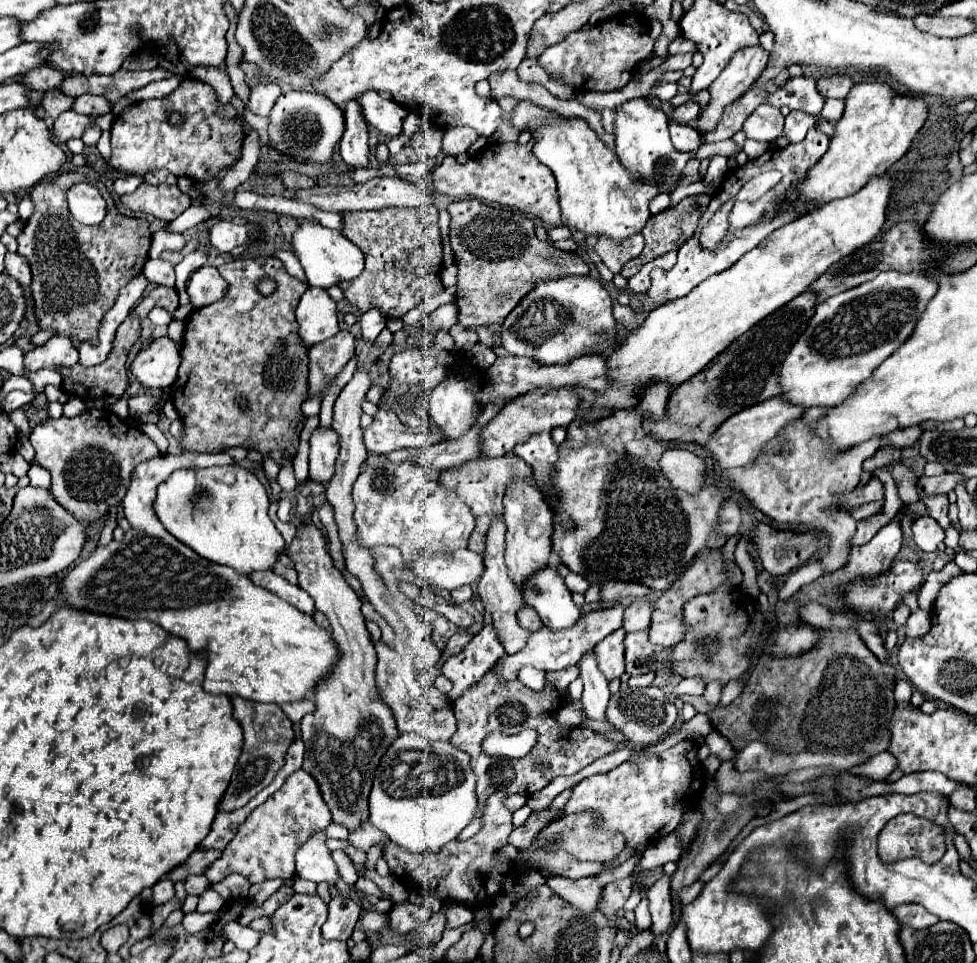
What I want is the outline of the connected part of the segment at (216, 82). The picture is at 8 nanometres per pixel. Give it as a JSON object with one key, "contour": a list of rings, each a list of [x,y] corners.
{"contour":[[[193,67],[193,69],[189,69],[189,73],[191,73],[191,77],[209,83],[217,91],[219,101],[223,101],[223,103],[229,103],[231,97],[235,95],[235,91],[229,83],[229,75],[223,67]]]}

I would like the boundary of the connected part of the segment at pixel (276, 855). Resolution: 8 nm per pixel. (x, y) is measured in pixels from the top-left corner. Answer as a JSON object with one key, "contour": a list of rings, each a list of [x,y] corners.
{"contour":[[[303,769],[291,773],[283,787],[275,791],[263,805],[253,809],[251,817],[239,827],[233,841],[223,851],[223,857],[217,859],[207,871],[205,877],[209,883],[217,883],[231,873],[247,877],[251,883],[263,883],[267,879],[291,879],[295,875],[295,849],[315,833],[315,829],[325,829],[331,823],[329,807],[321,797],[317,781]]]}

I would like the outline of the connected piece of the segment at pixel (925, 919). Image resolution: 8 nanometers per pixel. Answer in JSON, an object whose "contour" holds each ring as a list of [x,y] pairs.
{"contour":[[[911,903],[911,905],[897,905],[893,909],[893,913],[895,913],[895,917],[903,925],[907,925],[911,929],[919,929],[919,931],[921,929],[927,929],[927,927],[931,927],[931,925],[935,925],[939,921],[923,905],[915,905],[915,903]]]}

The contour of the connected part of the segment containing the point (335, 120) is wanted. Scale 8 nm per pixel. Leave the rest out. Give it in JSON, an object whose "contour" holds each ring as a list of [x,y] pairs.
{"contour":[[[285,89],[269,113],[269,145],[287,157],[325,165],[331,161],[333,149],[345,131],[343,111],[325,95],[313,91]]]}

